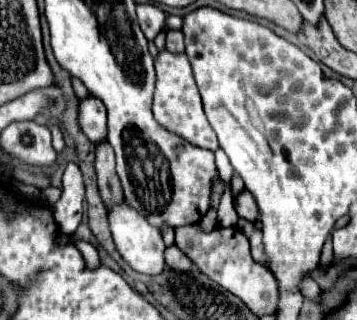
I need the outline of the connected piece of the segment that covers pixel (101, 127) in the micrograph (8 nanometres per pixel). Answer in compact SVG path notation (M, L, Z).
M93 95L79 99L79 127L93 143L107 135L107 111L101 99Z

